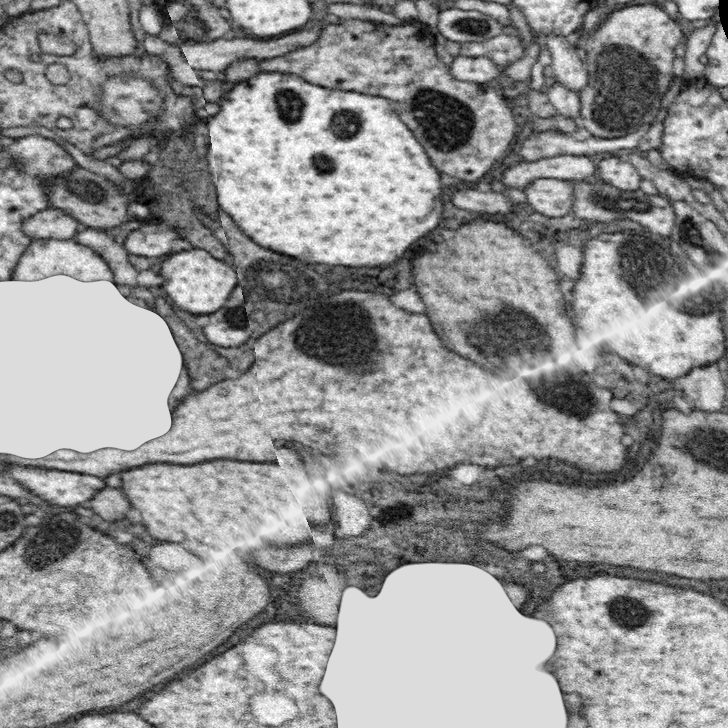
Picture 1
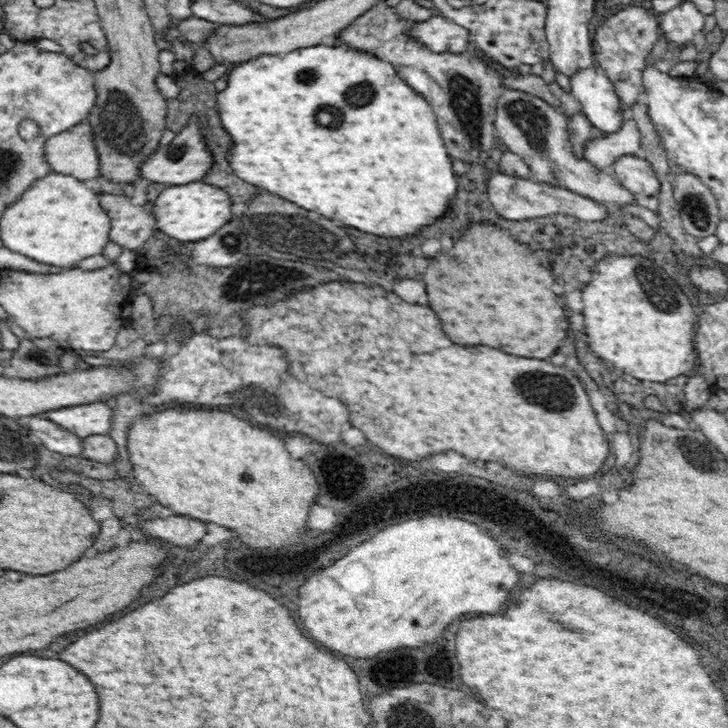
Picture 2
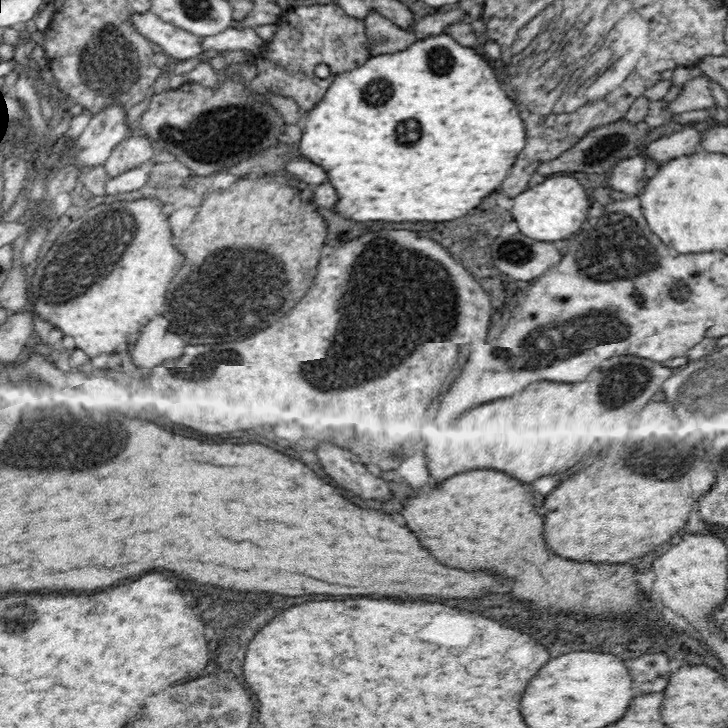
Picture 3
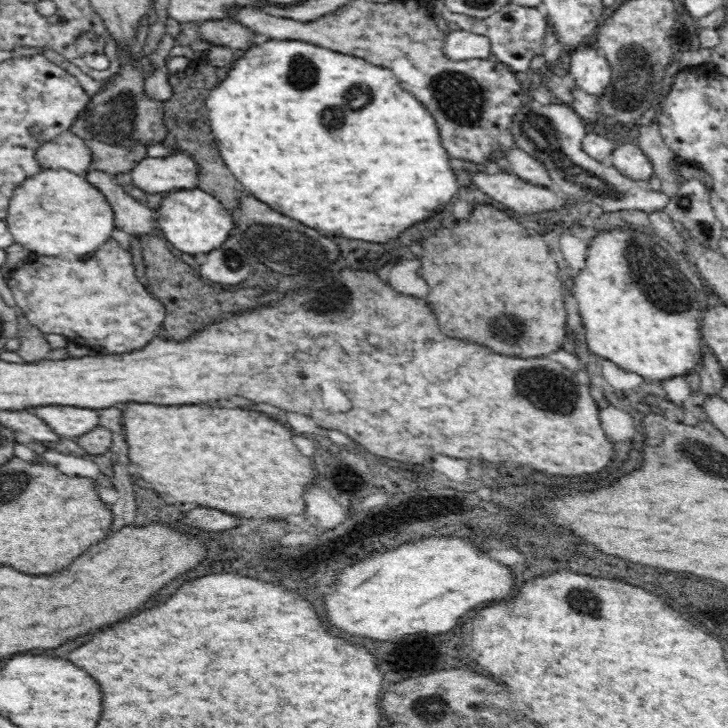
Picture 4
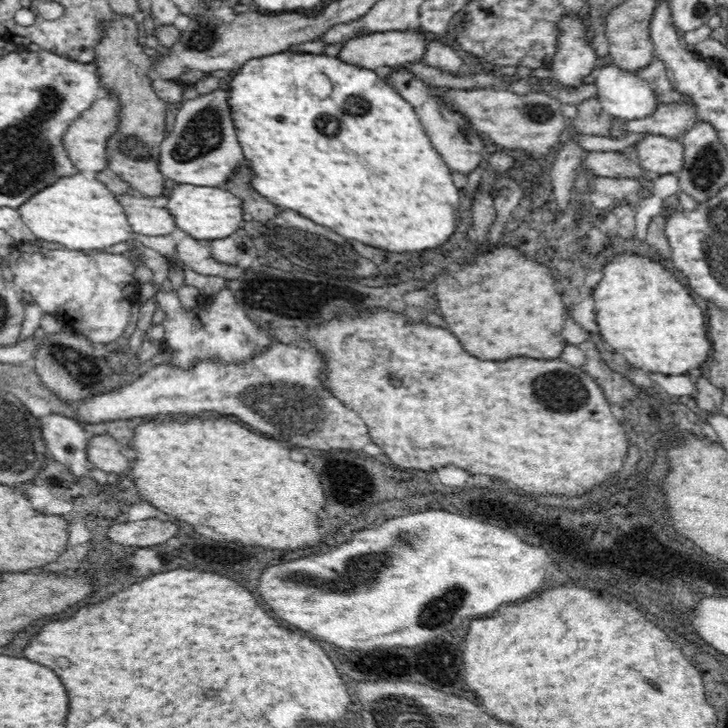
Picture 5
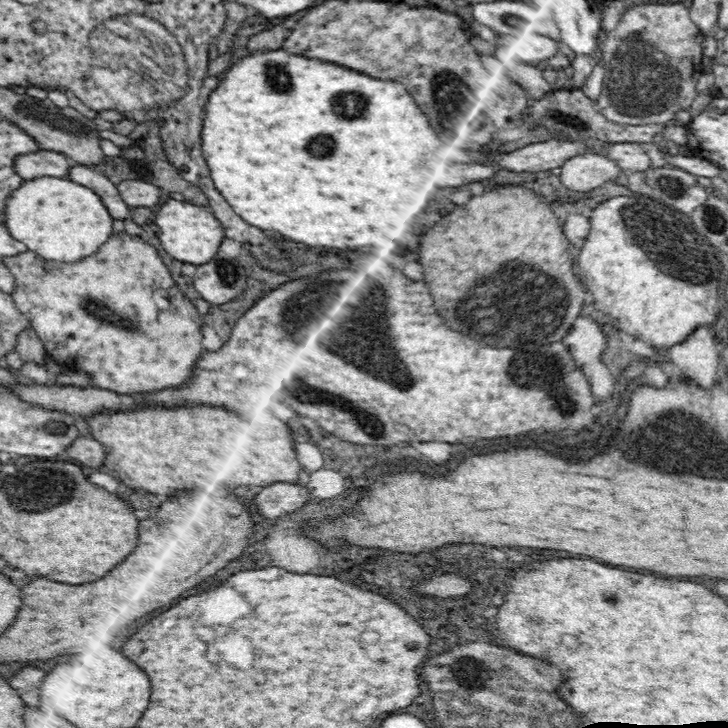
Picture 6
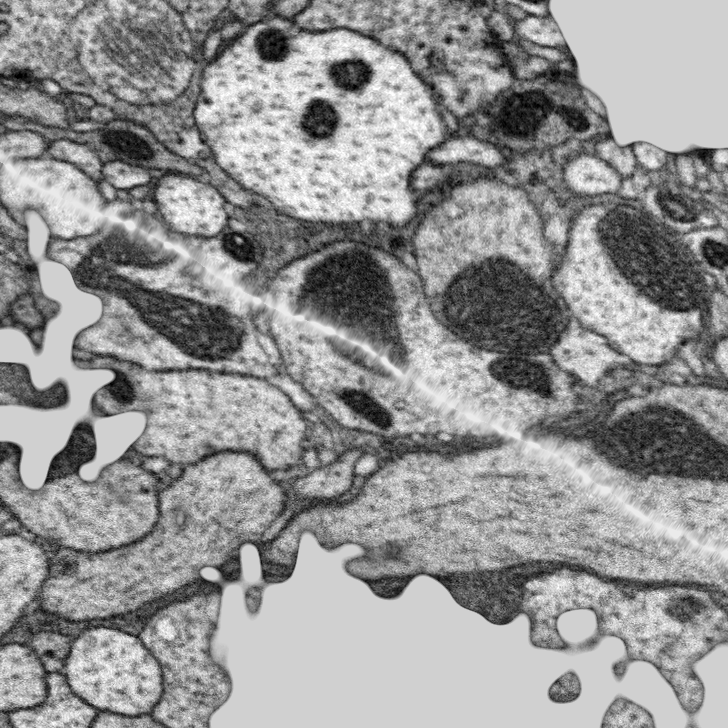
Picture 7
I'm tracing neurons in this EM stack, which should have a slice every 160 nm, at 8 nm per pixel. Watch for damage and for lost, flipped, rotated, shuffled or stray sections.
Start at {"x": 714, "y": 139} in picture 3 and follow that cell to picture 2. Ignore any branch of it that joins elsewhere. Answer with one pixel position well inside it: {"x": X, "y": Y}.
{"x": 71, "y": 153}

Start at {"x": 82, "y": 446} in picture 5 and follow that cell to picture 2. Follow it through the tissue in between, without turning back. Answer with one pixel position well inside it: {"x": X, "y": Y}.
{"x": 56, "y": 438}

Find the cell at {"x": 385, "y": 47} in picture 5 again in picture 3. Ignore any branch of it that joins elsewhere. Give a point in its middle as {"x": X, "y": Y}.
{"x": 182, "y": 46}

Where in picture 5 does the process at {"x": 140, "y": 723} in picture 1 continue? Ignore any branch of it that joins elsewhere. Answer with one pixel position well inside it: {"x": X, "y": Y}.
{"x": 22, "y": 700}

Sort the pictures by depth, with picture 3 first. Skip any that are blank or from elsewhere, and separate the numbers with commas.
3, 7, 6, 1, 4, 2, 5

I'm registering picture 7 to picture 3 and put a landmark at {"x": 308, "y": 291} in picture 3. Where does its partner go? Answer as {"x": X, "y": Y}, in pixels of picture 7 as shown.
{"x": 427, "y": 296}

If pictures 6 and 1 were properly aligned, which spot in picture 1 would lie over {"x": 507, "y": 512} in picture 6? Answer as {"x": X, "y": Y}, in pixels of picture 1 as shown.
{"x": 539, "y": 530}

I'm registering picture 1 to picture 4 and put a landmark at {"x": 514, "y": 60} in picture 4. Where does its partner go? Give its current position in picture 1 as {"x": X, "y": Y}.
{"x": 499, "y": 80}

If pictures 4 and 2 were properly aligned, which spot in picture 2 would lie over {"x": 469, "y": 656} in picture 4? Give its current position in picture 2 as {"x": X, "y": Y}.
{"x": 458, "y": 667}

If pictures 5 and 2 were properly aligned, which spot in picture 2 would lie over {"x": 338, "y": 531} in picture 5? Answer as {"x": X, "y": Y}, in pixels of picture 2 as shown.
{"x": 339, "y": 538}

